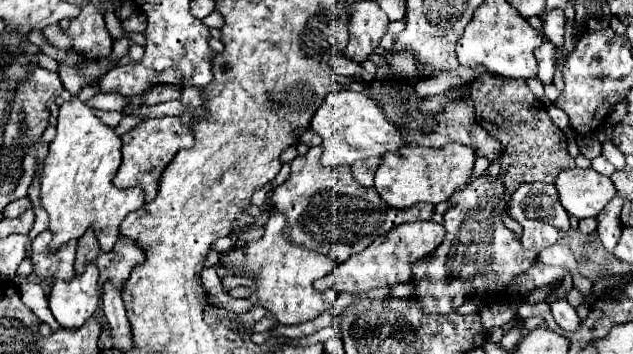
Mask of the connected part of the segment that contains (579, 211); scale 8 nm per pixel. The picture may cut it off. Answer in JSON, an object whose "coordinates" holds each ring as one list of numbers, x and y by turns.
{"coordinates":[[569,168,557,176,555,188,565,212,577,220,597,216,617,194,613,182,593,168]]}

